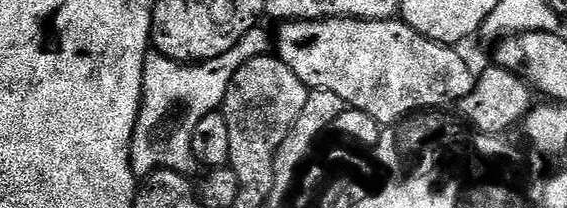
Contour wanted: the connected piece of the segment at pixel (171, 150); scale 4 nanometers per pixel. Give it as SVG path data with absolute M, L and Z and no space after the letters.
M257 26L249 30L233 50L225 50L221 58L205 60L202 64L179 64L159 52L148 51L143 67L143 101L139 104L139 117L131 139L131 169L136 177L146 178L161 168L190 173L190 168L196 167L195 155L191 153L193 126L222 105L233 74L237 74L245 62L268 55L272 48L272 33Z

